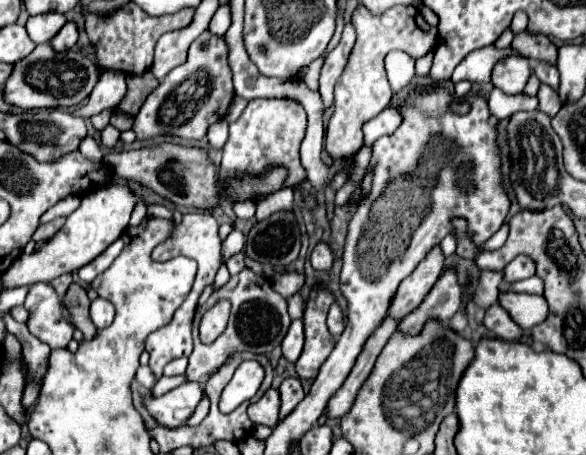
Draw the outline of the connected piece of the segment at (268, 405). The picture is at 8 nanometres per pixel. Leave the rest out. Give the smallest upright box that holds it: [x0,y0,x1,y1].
[248,388,280,426]

